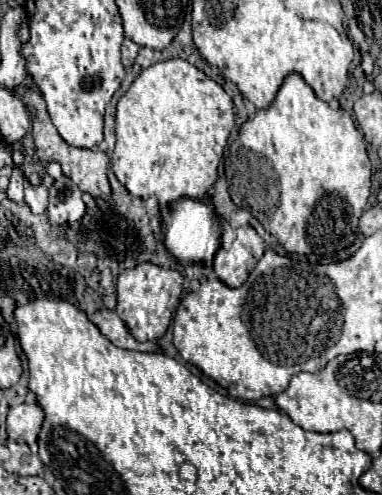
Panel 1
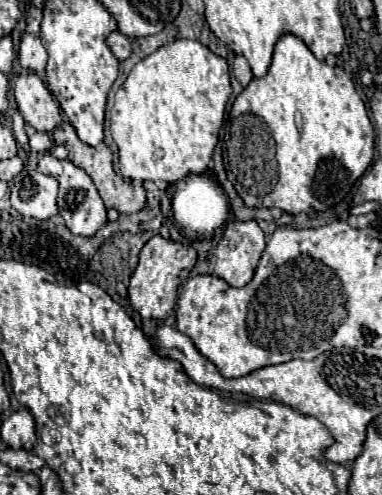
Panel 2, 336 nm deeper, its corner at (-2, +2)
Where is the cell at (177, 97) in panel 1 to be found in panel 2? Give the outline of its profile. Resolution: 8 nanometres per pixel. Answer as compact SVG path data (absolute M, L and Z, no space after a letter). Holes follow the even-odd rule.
M175 39L141 59L117 89L111 109L111 135L119 147L121 175L133 181L175 183L187 173L205 173L229 95L227 61L199 41Z

